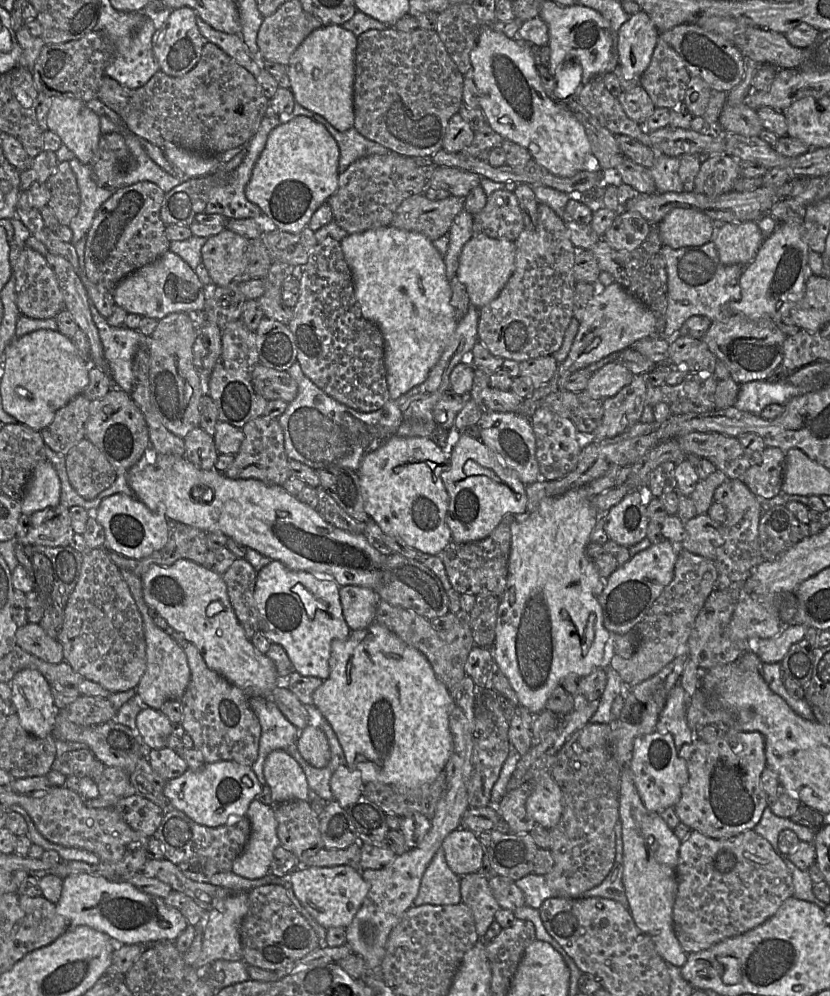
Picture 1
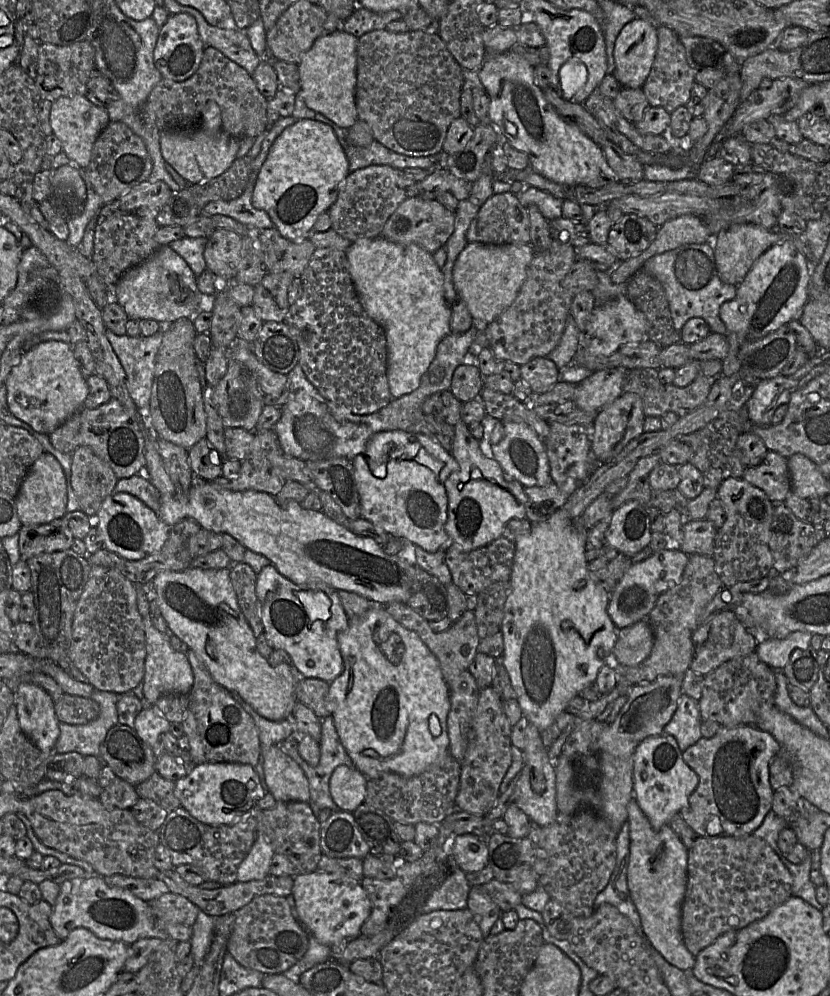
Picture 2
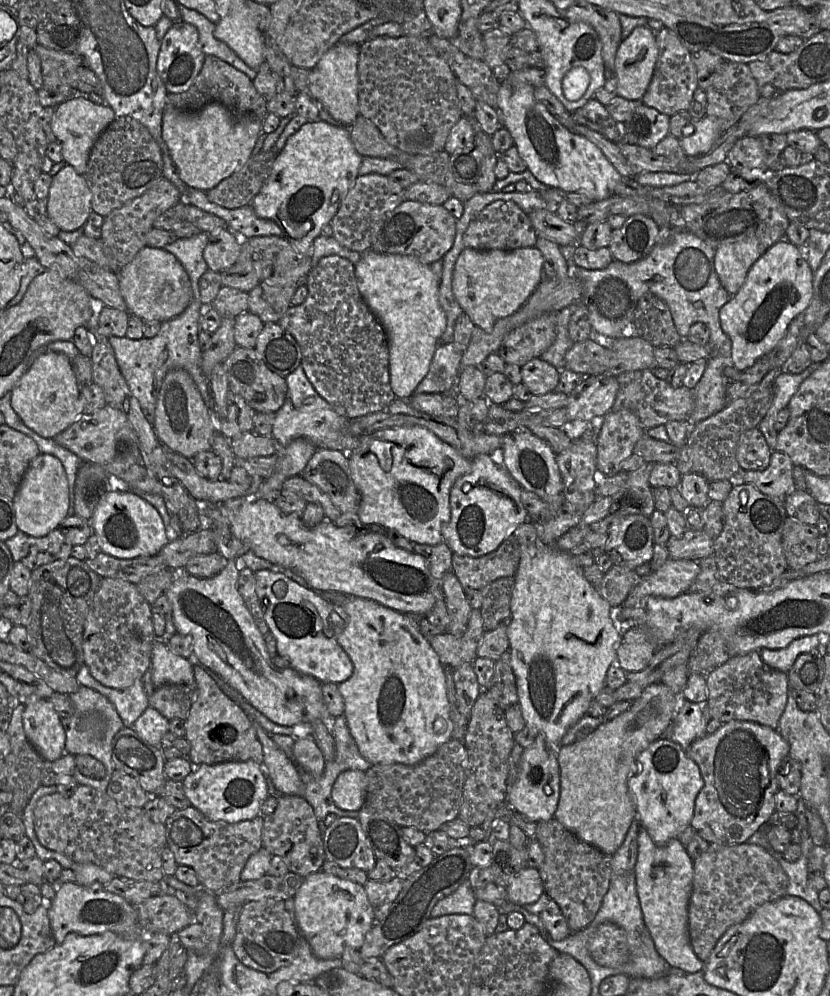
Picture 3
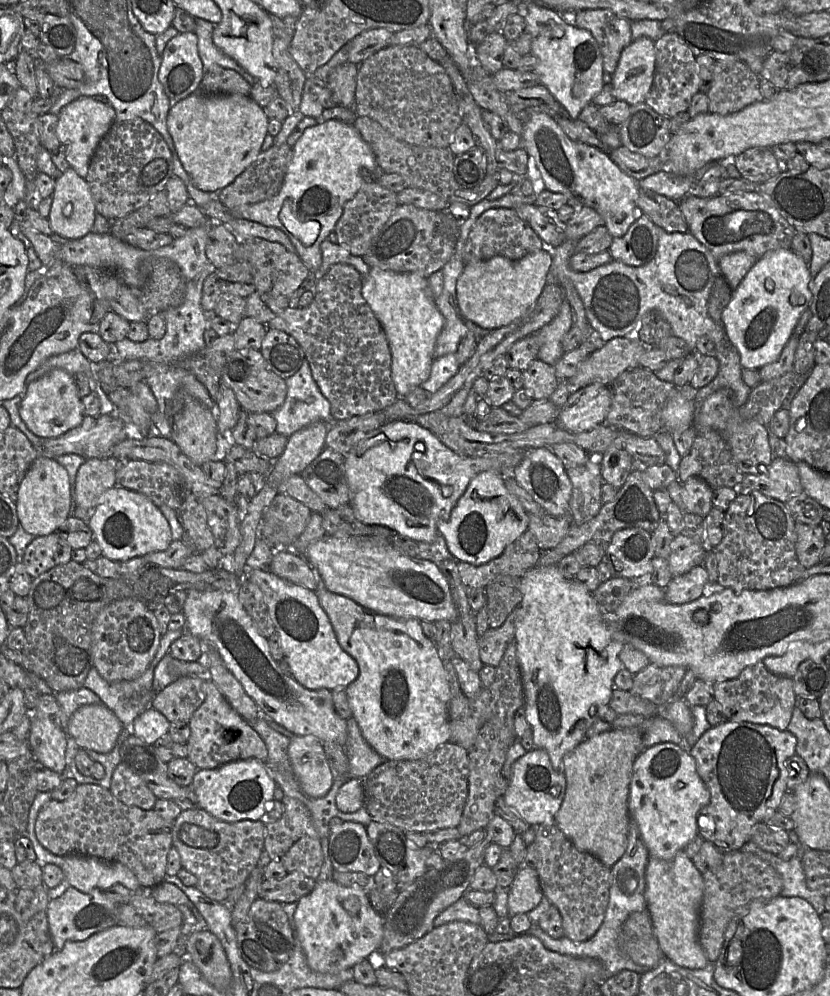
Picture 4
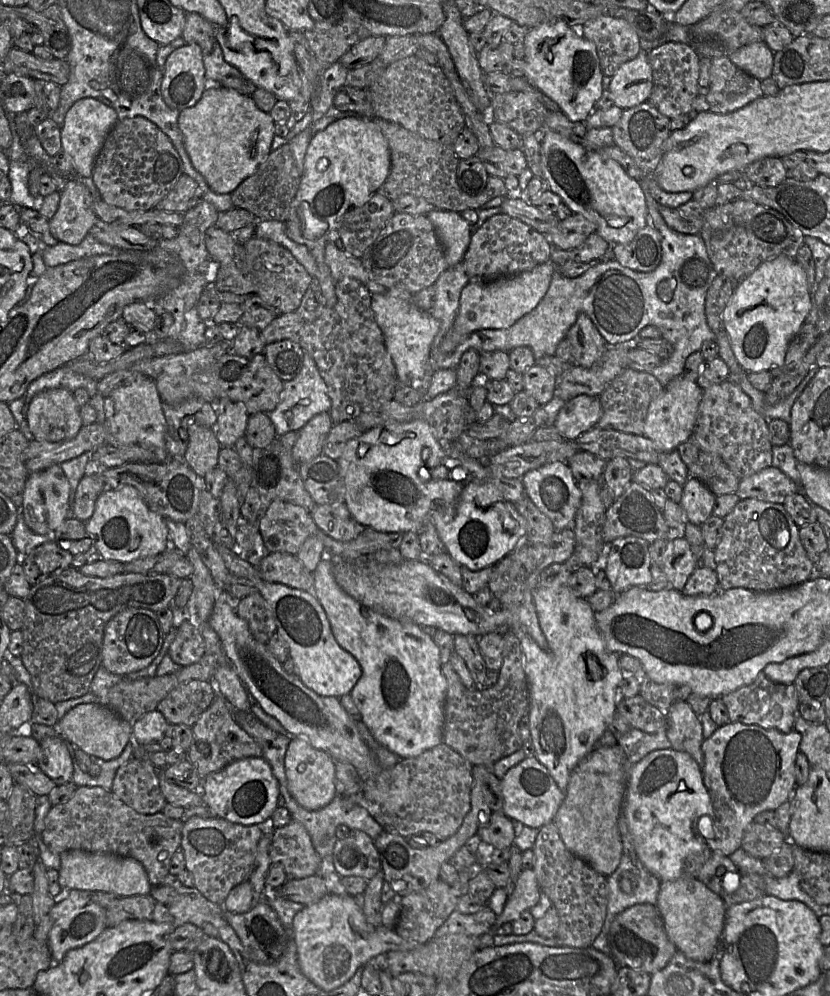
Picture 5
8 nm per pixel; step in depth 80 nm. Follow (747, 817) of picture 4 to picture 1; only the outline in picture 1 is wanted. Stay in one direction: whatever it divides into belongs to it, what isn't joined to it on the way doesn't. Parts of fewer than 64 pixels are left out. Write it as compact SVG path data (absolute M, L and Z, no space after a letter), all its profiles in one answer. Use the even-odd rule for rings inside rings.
M723 730L711 743L695 740L678 750L688 770L688 781L681 790L679 801L674 806L679 820L710 838L730 837L753 829L760 821L763 811L768 807L768 795L761 785L761 774L767 767L765 757L765 738L759 732Z

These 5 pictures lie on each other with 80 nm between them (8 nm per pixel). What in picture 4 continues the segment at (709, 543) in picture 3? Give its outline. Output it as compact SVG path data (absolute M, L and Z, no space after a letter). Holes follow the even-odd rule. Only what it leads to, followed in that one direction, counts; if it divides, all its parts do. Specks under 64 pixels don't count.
M683 534L674 536L670 547L667 560L673 576L683 575L693 567L702 565L708 550L706 543L698 543Z

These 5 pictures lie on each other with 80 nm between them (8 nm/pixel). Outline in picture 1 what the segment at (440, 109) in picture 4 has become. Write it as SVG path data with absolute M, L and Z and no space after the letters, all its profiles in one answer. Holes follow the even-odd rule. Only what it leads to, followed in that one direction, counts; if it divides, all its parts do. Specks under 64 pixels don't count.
M368 30L357 37L354 128L399 155L431 157L443 148L449 120L459 112L463 81L435 30Z

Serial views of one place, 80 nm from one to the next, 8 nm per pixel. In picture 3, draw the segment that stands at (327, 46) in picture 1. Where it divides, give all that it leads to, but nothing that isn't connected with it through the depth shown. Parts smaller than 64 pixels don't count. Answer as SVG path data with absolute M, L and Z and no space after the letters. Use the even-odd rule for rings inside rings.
M338 42L331 47L309 74L312 98L321 104L330 115L345 124L353 125L359 116L359 45Z

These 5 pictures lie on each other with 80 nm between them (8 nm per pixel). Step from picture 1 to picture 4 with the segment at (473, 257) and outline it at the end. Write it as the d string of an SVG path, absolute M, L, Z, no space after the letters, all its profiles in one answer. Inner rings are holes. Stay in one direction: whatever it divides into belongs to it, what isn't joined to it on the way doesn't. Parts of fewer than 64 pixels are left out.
M548 248L529 253L519 260L495 256L465 264L457 280L456 296L461 314L487 330L507 326L525 315L547 284L553 256Z

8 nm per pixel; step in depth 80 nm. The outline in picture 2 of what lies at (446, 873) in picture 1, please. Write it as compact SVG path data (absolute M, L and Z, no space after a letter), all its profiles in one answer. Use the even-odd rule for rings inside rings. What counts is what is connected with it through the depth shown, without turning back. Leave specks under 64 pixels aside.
M461 869L455 871L427 899L421 914L436 910L461 910L467 908L471 885L466 873Z

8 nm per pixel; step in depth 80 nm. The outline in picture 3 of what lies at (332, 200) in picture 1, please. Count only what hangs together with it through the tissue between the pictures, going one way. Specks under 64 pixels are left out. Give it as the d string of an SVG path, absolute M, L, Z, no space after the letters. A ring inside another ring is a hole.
M359 175L331 221L334 238L352 251L370 250L387 216L405 201L406 190L386 175Z

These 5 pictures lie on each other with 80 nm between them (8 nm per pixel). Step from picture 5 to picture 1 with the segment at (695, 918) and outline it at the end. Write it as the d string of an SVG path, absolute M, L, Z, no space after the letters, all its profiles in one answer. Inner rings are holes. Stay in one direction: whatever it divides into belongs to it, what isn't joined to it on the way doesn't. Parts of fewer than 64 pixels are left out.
M629 767L620 773L619 820L623 839L623 884L629 912L638 928L647 934L667 964L681 968L688 954L682 949L673 926L673 905L677 891L676 866L681 840L660 815L643 804Z

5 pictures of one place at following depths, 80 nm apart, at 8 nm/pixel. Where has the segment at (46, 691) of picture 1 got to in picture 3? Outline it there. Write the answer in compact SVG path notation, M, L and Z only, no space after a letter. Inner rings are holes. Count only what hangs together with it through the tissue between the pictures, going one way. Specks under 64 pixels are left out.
M47 699L24 705L23 728L28 741L45 761L55 761L67 753L61 719Z

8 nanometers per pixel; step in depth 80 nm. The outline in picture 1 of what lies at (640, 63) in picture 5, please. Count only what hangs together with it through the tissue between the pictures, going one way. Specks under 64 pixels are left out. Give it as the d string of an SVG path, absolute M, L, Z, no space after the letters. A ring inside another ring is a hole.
M640 10L621 26L618 39L619 64L627 78L641 77L650 64L659 30L649 15Z

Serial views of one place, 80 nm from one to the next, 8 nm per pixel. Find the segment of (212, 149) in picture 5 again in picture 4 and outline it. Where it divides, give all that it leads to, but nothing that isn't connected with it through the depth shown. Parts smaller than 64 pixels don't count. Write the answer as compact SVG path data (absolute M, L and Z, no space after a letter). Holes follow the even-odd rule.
M195 92L172 104L167 128L173 139L178 157L194 185L205 192L220 191L232 183L262 152L268 134L269 117L250 96L239 94L207 94Z

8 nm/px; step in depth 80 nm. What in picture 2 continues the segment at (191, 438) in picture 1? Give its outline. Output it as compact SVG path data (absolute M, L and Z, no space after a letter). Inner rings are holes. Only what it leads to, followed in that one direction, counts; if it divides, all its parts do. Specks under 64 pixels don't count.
M206 438L187 450L190 467L196 479L214 481L222 476L222 458Z

